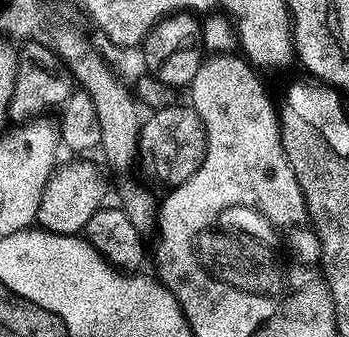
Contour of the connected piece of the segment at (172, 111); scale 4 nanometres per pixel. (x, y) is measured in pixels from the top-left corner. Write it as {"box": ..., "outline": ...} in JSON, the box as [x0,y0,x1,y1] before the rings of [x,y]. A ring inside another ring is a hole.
{"box":[138,105,204,185],"outline":[[[173,105],[166,108],[153,110],[140,125],[140,149],[138,152],[139,166],[144,166],[144,171],[152,179],[157,179],[160,183],[175,185],[186,181],[196,170],[198,165],[202,165],[204,156],[204,126],[198,117],[198,113],[192,110],[191,106]]]}

